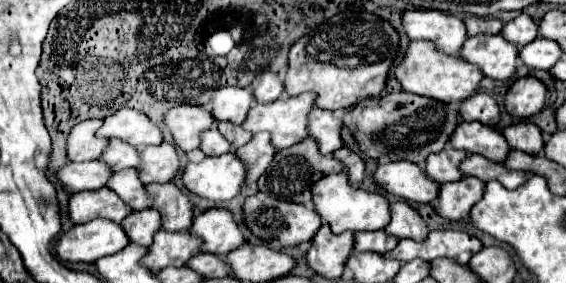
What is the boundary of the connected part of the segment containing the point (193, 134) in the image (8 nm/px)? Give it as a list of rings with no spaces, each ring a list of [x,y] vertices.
[[[178,104],[164,114],[164,124],[180,150],[190,152],[200,146],[200,132],[214,128],[216,120],[202,106]]]

